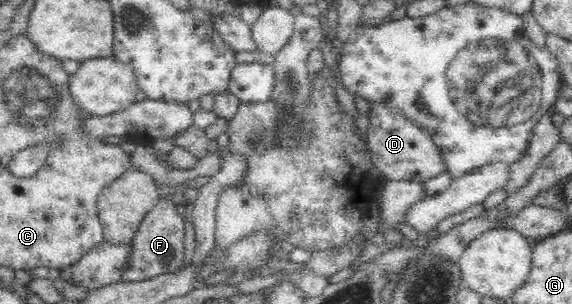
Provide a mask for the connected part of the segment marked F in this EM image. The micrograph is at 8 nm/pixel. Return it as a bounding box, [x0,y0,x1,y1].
[122,195,186,282]

